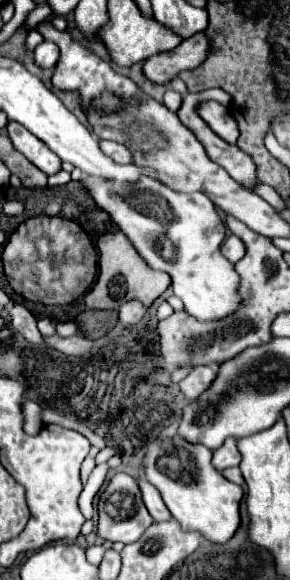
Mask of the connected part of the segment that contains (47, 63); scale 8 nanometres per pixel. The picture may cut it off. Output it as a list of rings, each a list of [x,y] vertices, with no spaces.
[[[43,41],[35,51],[35,65],[41,69],[49,69],[55,65],[55,59],[59,59],[59,49],[55,47],[55,43]]]

